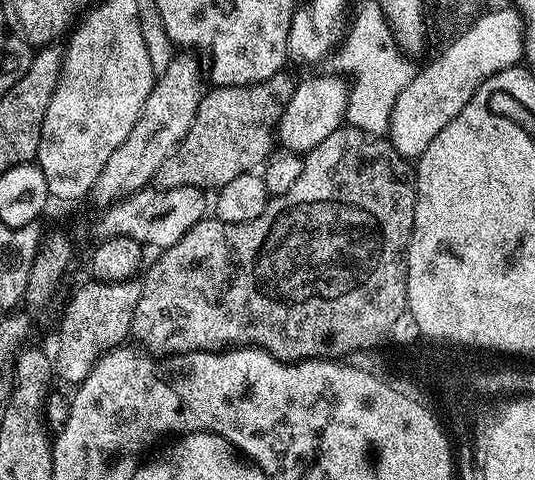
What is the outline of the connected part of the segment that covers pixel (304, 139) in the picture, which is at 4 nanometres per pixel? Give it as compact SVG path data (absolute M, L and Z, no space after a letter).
M308 77L297 84L292 98L286 103L284 114L280 117L278 137L283 148L292 153L309 153L326 135L345 124L350 108L350 88L340 77Z

